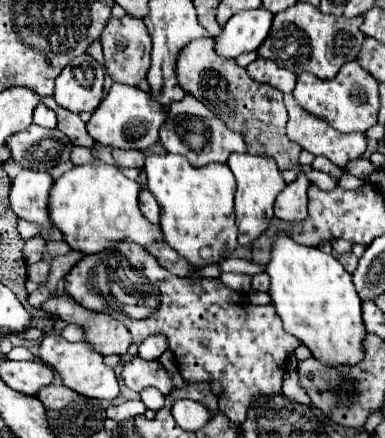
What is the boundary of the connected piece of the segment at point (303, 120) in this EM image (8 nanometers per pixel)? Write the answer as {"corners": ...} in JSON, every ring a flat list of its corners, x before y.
{"corners":[[291,93,285,95,285,107,289,113,289,121,287,121,287,137,295,143,299,143,305,151,313,153,313,155,321,155,327,157,331,163,335,163,337,167,345,167,349,161,363,157,365,149,367,149,367,139,363,133,339,133,337,129,333,129,329,123,325,123,321,117,307,113,305,109,301,109,297,105,297,101,293,99]]}

